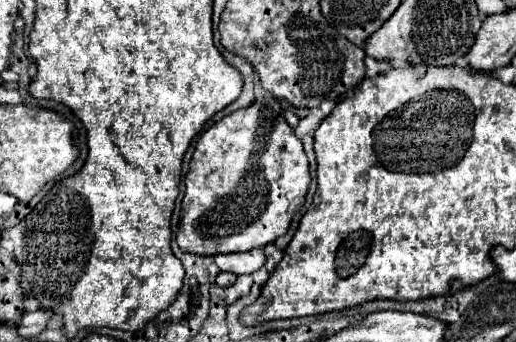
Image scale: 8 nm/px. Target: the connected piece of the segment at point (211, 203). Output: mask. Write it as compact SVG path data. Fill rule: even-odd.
M275 97L255 101L247 109L235 111L219 119L199 139L191 159L191 171L185 177L185 197L181 205L181 221L177 231L177 243L187 253L215 255L251 251L265 247L277 237L285 235L291 219L305 203L307 189L311 185L309 161L301 141L283 117L283 109Z

